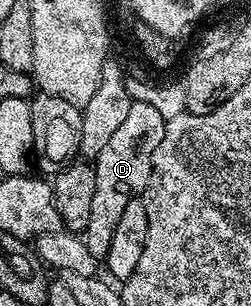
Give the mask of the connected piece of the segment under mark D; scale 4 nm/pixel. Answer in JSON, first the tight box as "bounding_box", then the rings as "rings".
{"bounding_box":[82,101,165,260],"rings":[[[133,101],[124,122],[114,131],[114,136],[110,136],[106,148],[102,148],[100,155],[94,159],[94,201],[90,204],[90,221],[82,231],[82,237],[90,256],[97,260],[103,260],[110,252],[110,240],[114,236],[114,228],[118,228],[118,220],[126,204],[130,204],[134,196],[144,193],[154,152],[164,135],[165,121],[158,108]]]}

